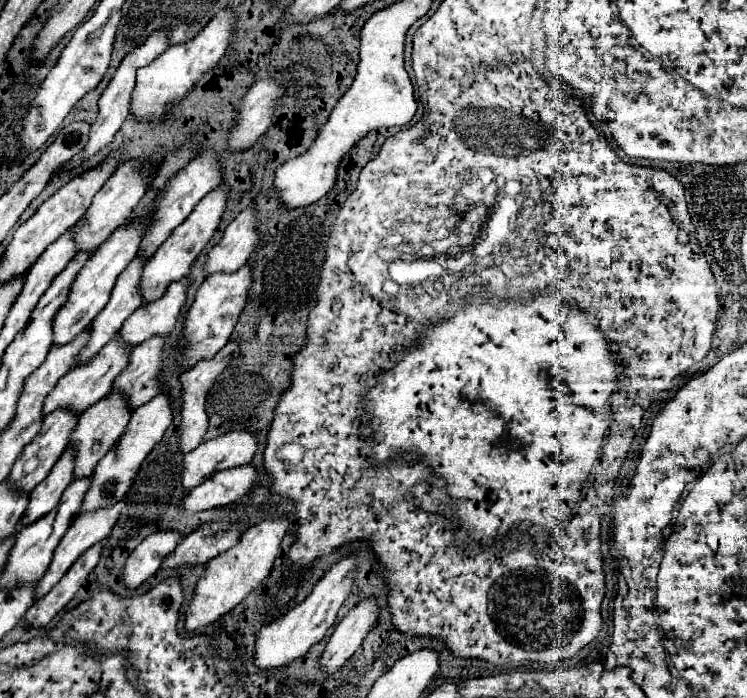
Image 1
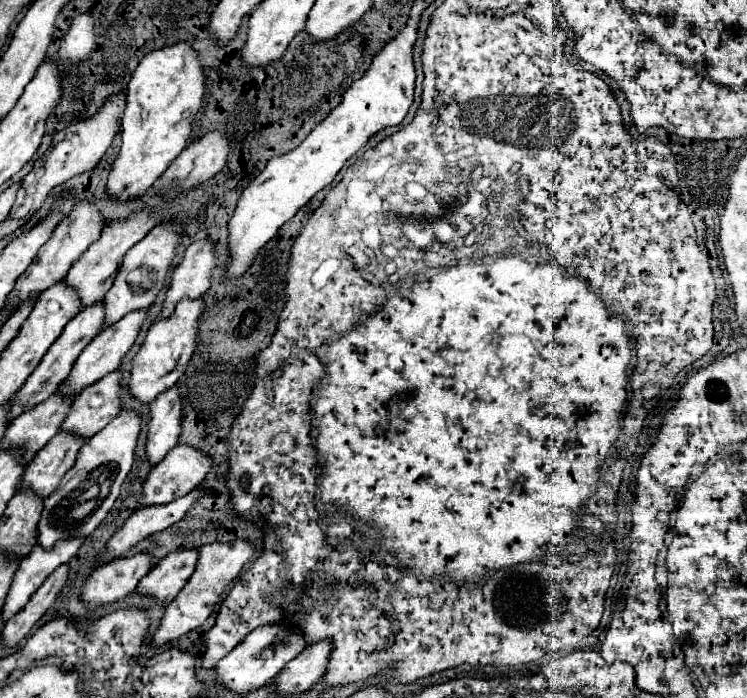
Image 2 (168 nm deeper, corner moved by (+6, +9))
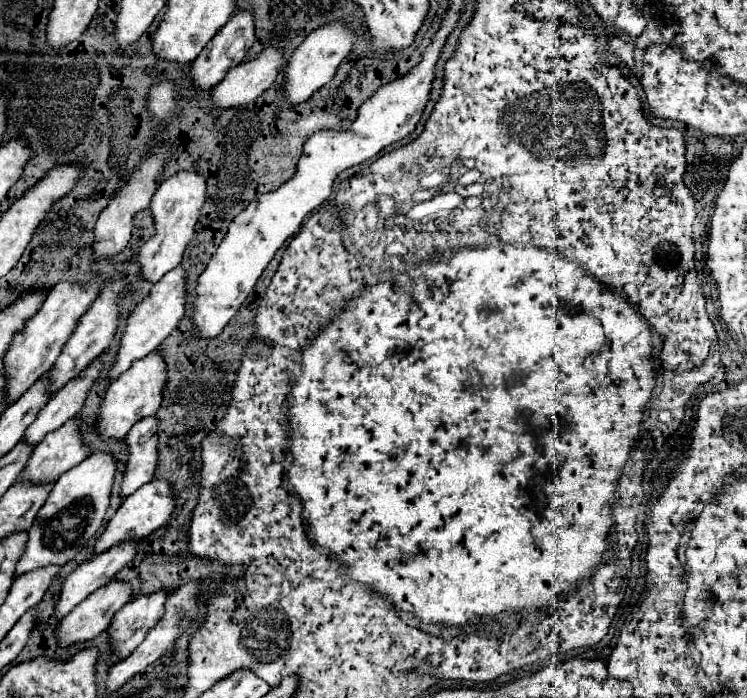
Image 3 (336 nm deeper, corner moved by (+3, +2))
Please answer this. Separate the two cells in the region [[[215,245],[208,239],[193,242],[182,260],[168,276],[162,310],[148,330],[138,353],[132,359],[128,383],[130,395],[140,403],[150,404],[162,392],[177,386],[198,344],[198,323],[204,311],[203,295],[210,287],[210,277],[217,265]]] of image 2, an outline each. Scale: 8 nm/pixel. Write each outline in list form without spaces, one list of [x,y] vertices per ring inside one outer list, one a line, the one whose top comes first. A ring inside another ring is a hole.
[[[208,239],[193,242],[186,248],[182,260],[168,276],[162,313],[156,317],[156,322],[169,319],[180,300],[203,298],[210,287],[212,271],[217,265],[214,249],[215,245]]]
[[[203,298],[182,299],[169,319],[155,322],[148,330],[138,353],[132,359],[128,383],[130,395],[140,403],[150,404],[162,392],[177,386],[198,344],[198,323],[204,311]]]

